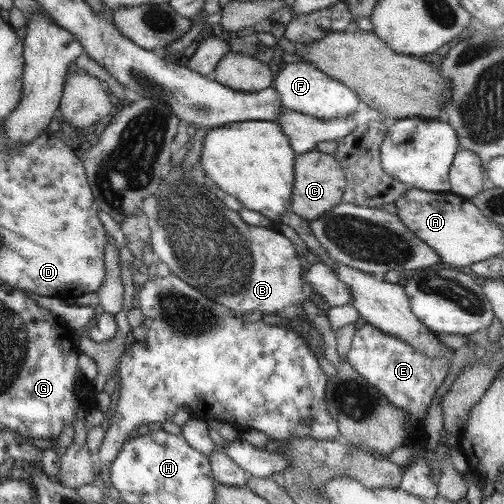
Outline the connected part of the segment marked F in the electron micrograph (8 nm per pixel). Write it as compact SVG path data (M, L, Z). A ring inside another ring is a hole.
M295 62L281 68L275 76L273 88L283 108L319 120L349 117L355 113L359 104L358 97L346 86L305 62Z

